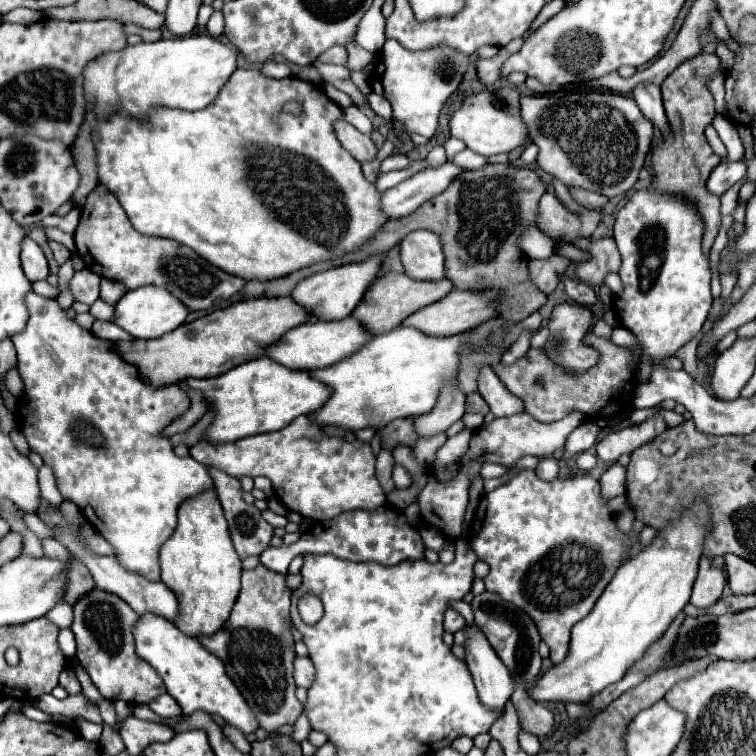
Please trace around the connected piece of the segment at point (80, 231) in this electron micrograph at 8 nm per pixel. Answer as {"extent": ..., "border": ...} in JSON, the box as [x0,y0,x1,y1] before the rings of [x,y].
{"extent":[75,184,247,310],"border":[[[101,184],[87,196],[87,202],[81,208],[81,222],[75,232],[75,244],[87,270],[103,278],[117,280],[125,284],[127,290],[135,290],[147,284],[167,288],[191,310],[213,308],[215,304],[229,300],[233,294],[237,294],[247,282],[239,276],[215,268],[189,246],[167,238],[139,234],[131,226],[117,198]]]}

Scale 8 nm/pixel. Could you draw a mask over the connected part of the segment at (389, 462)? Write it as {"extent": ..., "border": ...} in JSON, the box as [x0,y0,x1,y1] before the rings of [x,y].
{"extent":[376,449,395,494],"border":[[[382,449],[376,456],[376,477],[386,494],[390,493],[395,488],[392,480],[394,466],[395,460],[392,453]]]}

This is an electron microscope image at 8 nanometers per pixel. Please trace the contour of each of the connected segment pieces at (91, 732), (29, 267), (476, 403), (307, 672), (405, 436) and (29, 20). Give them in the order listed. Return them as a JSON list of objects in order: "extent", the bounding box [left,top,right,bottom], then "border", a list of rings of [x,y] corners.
[{"extent":[75,719,102,743],"border":[[[76,719],[75,723],[77,724],[78,730],[83,738],[89,742],[98,743],[102,734],[101,725],[89,722],[85,719]]]},{"extent":[21,238,49,282],"border":[[[25,238],[25,240],[23,240],[21,264],[23,264],[23,272],[25,272],[25,276],[27,276],[31,282],[45,280],[47,274],[49,274],[45,254],[43,254],[43,250],[41,250],[31,238]]]},{"extent":[467,392,489,416],"border":[[[473,392],[473,394],[467,396],[467,412],[479,412],[479,414],[485,416],[485,414],[489,412],[489,406],[487,406],[487,402],[481,398],[481,394]]]},{"extent":[293,658,315,688],"border":[[[295,658],[293,676],[295,676],[297,686],[309,688],[313,684],[313,678],[315,678],[315,668],[313,668],[311,660],[309,658]]]},{"extent":[381,418,417,448],"border":[[[399,418],[389,422],[383,430],[381,430],[381,438],[383,438],[383,448],[395,448],[399,442],[413,446],[417,440],[417,434],[413,432],[413,422]]]},{"extent":[3,8,43,24],"border":[[[19,8],[19,10],[13,10],[9,14],[3,16],[3,22],[11,22],[11,24],[33,24],[33,22],[39,22],[43,18],[41,12],[35,12],[35,10],[29,10],[29,8]]]}]

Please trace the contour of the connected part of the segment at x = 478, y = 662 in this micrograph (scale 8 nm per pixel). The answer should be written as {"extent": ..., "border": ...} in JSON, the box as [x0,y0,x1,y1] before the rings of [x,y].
{"extent":[465,626,513,712],"border":[[[465,626],[469,638],[467,638],[467,644],[465,644],[465,652],[467,652],[467,666],[469,670],[473,672],[473,680],[475,680],[475,686],[477,686],[477,692],[479,692],[479,700],[493,712],[501,712],[507,704],[507,700],[511,698],[513,694],[513,678],[509,676],[509,670],[505,668],[505,664],[501,664],[499,656],[493,652],[491,644],[487,642],[485,634],[475,628],[475,626]]]}

